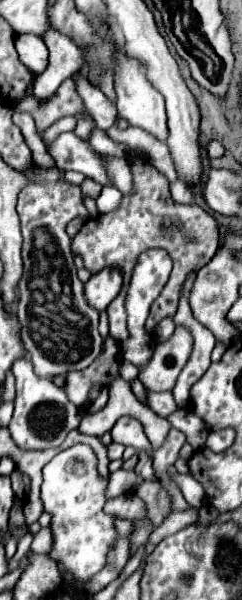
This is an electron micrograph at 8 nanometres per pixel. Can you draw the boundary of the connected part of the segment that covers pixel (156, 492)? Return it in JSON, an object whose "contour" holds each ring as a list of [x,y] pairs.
{"contour":[[[144,481],[136,489],[136,495],[140,499],[144,499],[144,503],[148,507],[148,517],[152,519],[154,527],[158,527],[164,521],[164,517],[172,511],[172,501],[170,501],[170,497],[160,481],[156,481],[156,483]]]}

